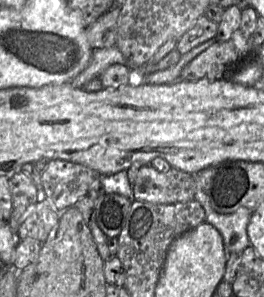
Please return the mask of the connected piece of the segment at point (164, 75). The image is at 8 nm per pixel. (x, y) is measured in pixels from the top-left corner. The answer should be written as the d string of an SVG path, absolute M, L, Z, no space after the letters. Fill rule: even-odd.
M215 37L193 48L188 53L181 55L180 60L172 67L146 74L138 74L138 71L130 71L129 84L137 86L140 84L162 85L177 81L182 70L196 57L195 54L203 51L206 47L215 42Z

